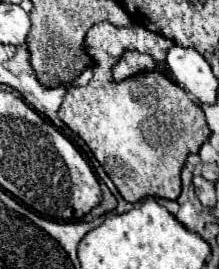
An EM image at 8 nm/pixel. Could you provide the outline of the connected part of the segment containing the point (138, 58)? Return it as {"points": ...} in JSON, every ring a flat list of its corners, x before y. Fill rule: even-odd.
{"points":[[124,51,118,63,112,67,112,79,114,81,124,81,128,77,134,77,142,71,154,71,158,67,158,61,148,55,148,53,138,53,138,51]]}

